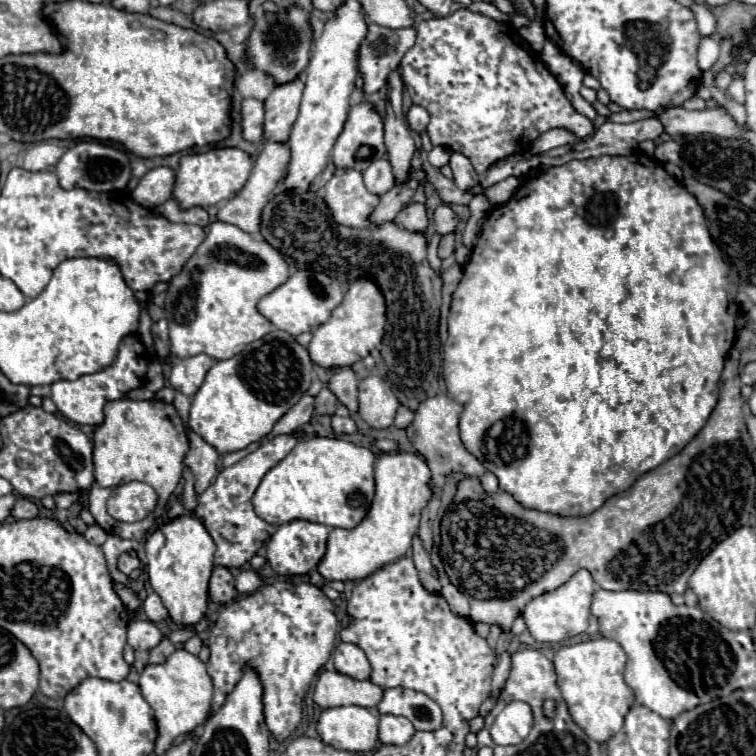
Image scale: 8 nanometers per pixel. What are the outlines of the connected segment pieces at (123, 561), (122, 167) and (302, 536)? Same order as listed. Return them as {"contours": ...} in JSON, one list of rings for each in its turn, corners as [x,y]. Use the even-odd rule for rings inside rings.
{"contours":[[[[122,554],[120,558],[118,558],[118,568],[126,575],[129,575],[130,572],[140,567],[140,560],[136,556],[131,556],[130,554]]],[[[78,142],[70,146],[58,160],[56,176],[64,190],[84,188],[94,192],[112,192],[112,190],[124,190],[132,172],[130,172],[130,160],[122,150],[98,142]]],[[[292,520],[288,524],[278,526],[278,530],[272,534],[272,538],[266,544],[266,552],[268,552],[268,562],[272,566],[272,570],[280,576],[286,578],[294,578],[294,576],[306,576],[312,570],[318,568],[320,560],[326,554],[326,540],[328,540],[330,528],[324,524],[314,524],[314,522],[306,522],[306,520]]]]}

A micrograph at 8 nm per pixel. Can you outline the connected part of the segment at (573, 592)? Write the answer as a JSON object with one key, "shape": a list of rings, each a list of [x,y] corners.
{"shape":[[[578,570],[566,584],[560,588],[546,592],[534,600],[530,600],[522,612],[522,618],[528,626],[528,632],[538,642],[564,642],[572,636],[582,634],[588,628],[590,618],[590,602],[594,594],[594,580],[590,572]]]}

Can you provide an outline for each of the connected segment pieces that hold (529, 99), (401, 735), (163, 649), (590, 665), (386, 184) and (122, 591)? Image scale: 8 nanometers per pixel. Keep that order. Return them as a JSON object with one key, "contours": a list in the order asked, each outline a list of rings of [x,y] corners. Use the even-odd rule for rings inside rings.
{"contours":[[[[462,8],[444,18],[424,20],[416,30],[416,44],[406,52],[400,64],[404,86],[412,96],[412,102],[422,104],[430,112],[428,136],[432,144],[464,154],[480,176],[486,174],[490,164],[526,152],[536,138],[552,128],[566,128],[578,140],[594,132],[592,120],[574,110],[552,72],[528,46],[522,46],[522,42],[508,36],[506,24]]],[[[380,716],[380,726],[378,726],[378,738],[382,744],[406,744],[412,736],[414,736],[414,726],[410,724],[410,720],[406,720],[404,716]]],[[[164,636],[164,640],[156,646],[156,648],[152,648],[150,650],[150,664],[162,664],[170,654],[174,652],[174,644]]],[[[596,638],[574,646],[564,646],[554,656],[560,692],[568,704],[574,722],[592,740],[606,742],[620,732],[624,716],[634,704],[634,694],[624,682],[626,654],[622,646],[608,638]]],[[[376,160],[374,164],[370,164],[364,172],[364,184],[368,188],[368,192],[372,194],[386,194],[392,186],[394,186],[394,174],[390,168],[388,160]]],[[[114,584],[114,588],[116,588],[116,592],[118,592],[120,600],[128,606],[128,610],[134,610],[134,608],[140,604],[138,596],[136,596],[130,588],[124,588],[124,586],[120,586],[120,584]]]]}

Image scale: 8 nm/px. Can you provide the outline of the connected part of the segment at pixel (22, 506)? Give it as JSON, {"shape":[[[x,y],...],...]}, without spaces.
{"shape":[[[22,496],[16,500],[12,516],[16,516],[16,518],[34,518],[36,514],[38,514],[38,504],[34,500],[22,498]]]}

